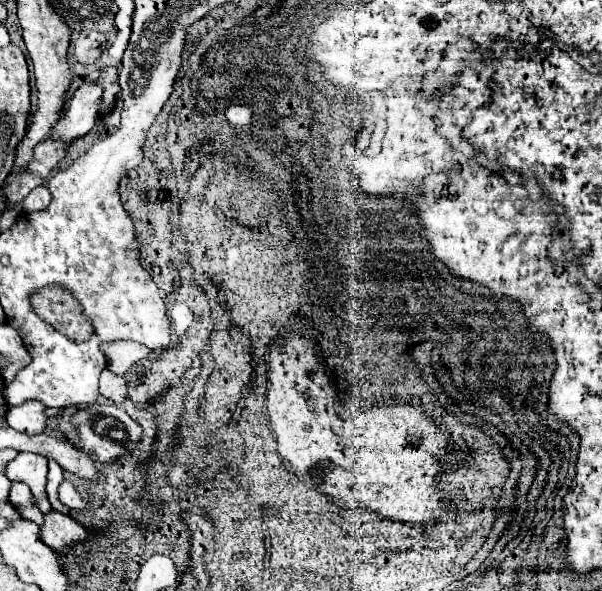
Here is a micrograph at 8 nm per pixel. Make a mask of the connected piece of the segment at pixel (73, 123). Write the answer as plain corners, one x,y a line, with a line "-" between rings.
83,83
69,99
67,111
53,125
49,139
71,143
71,141
87,135
97,121
101,93
103,91
97,83

